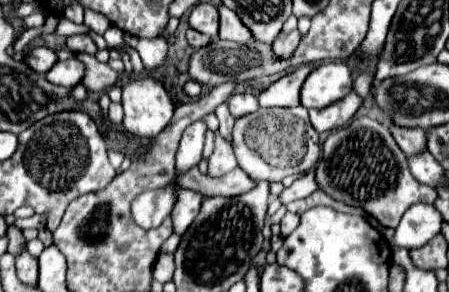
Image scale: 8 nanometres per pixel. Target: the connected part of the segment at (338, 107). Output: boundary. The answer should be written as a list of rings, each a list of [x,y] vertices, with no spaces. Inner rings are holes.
[[[350,91],[344,99],[324,107],[324,109],[310,109],[310,123],[318,133],[326,133],[326,131],[334,131],[342,125],[346,125],[354,113],[358,111],[358,107],[362,105],[360,97]]]

